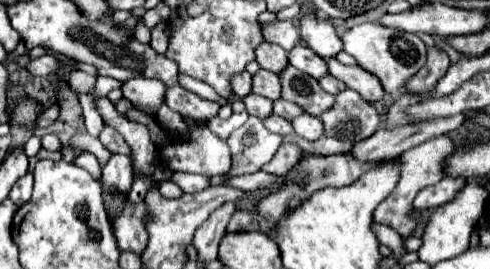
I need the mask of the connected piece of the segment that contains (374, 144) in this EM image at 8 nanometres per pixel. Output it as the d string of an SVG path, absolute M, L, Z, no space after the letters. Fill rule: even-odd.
M457 114L457 116L437 118L437 120L405 126L405 128L395 128L395 130L379 128L373 136L357 142L351 154L357 160L365 160L365 162L397 158L405 150L415 148L417 144L423 144L425 140L431 140L435 136L449 134L449 132L457 130L463 124L463 120L465 120L465 116Z

